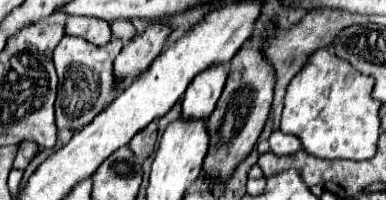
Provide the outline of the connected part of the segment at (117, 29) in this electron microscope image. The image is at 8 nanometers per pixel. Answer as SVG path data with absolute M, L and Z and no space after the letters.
M116 20L116 22L110 24L110 28L112 28L112 36L120 38L124 44L128 44L138 34L130 20Z

